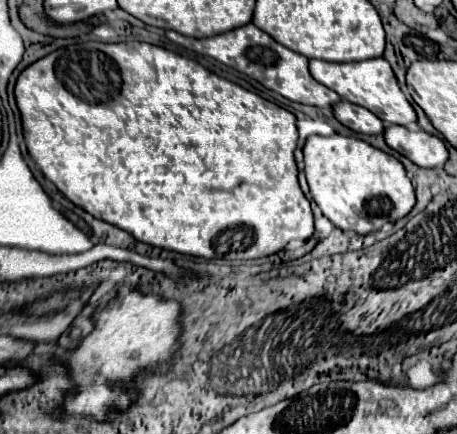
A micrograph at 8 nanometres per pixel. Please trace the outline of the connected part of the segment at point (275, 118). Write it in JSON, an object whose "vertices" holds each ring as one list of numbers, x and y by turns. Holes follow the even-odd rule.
{"vertices":[[82,42,60,48,46,58,36,60,28,68,22,70,16,82,16,104,22,114,22,132,24,142,28,148,30,158,38,164,44,178,54,182,58,192,70,200,72,204,80,206,94,218,100,218,120,230,130,232,136,240,190,254,200,258,226,258,226,260,250,260,262,258,280,252,290,240,308,240,314,232,314,216,310,210,310,202,304,198,298,186,298,168,294,162,294,150,298,140,296,118,288,110,276,106,274,102,264,100,262,96,244,90,242,86,216,76,214,72,206,70,202,64,180,56,172,50,146,44,146,42,118,42,118,44,104,44,104,42],[100,64,102,72,90,72]]}

